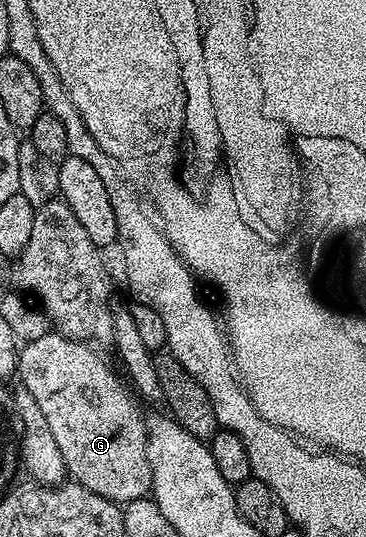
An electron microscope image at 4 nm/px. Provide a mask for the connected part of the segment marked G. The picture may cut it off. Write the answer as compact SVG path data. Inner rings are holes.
M49 330L42 338L34 338L34 342L24 344L19 349L18 380L34 394L39 409L46 417L62 452L67 475L75 483L86 486L86 490L94 490L94 494L102 494L102 498L123 506L131 500L145 499L152 490L148 425L145 417L140 417L140 408L132 401L133 393L121 373L116 373L111 362L96 348L99 347L82 340L71 340L55 330Z

